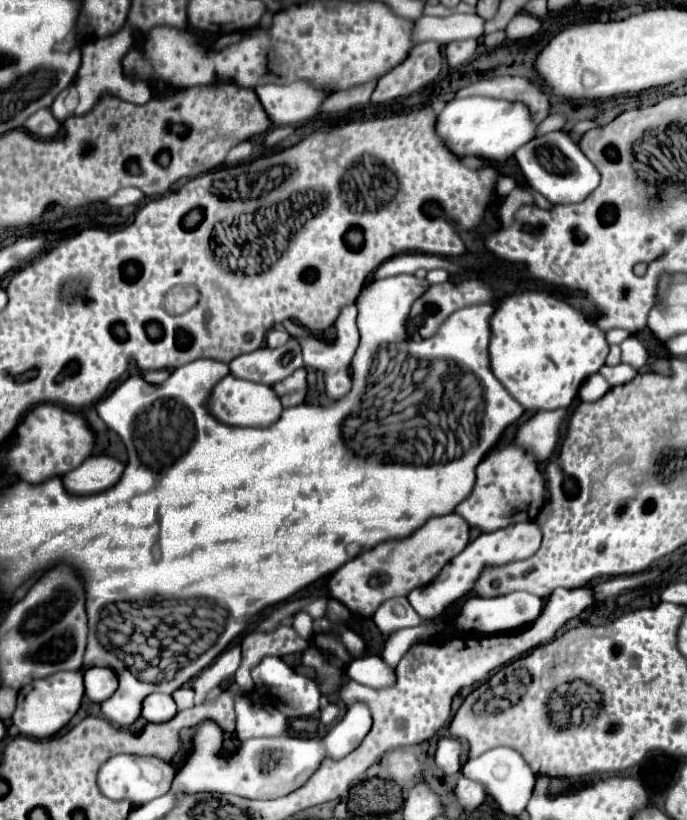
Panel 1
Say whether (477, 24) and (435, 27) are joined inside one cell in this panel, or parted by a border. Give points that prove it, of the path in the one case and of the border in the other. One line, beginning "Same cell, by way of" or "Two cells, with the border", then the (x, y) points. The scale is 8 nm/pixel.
Same cell, by way of (456, 29)

